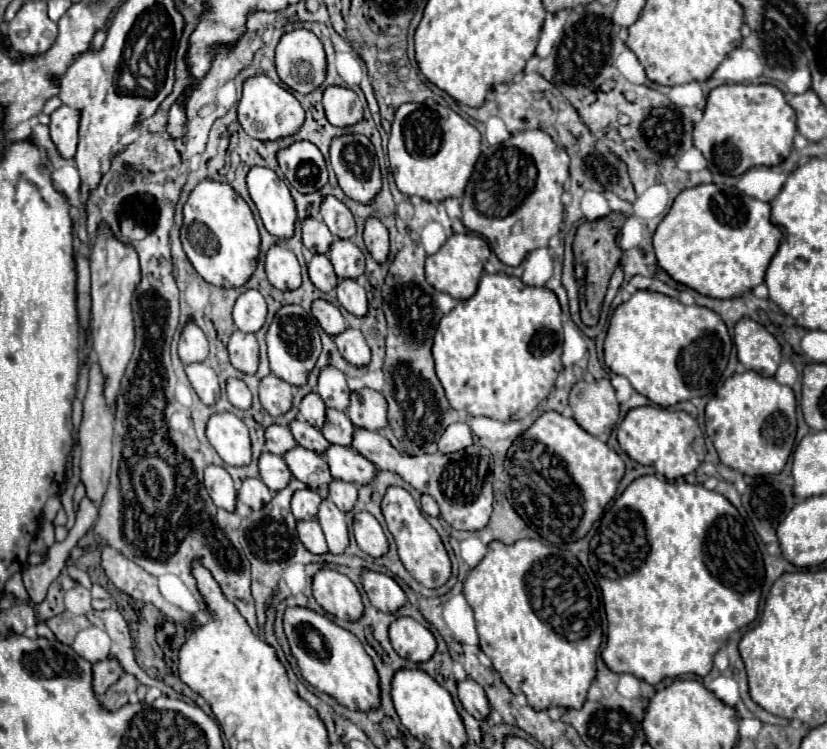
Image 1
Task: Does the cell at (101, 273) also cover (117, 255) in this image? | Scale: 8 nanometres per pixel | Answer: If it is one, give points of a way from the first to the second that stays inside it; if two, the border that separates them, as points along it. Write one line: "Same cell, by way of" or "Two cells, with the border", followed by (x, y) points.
Same cell, by way of (112, 268)

